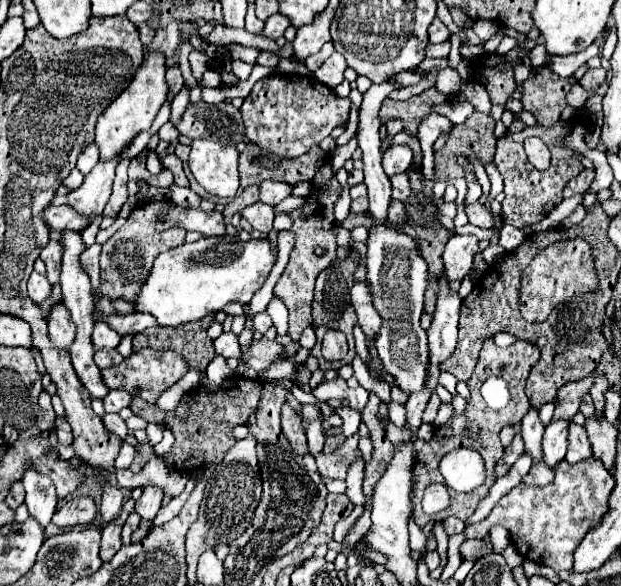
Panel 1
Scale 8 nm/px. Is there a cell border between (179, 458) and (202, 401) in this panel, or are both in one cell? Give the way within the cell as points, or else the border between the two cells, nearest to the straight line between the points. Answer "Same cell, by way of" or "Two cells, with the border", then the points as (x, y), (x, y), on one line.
Same cell, by way of (203, 433)

